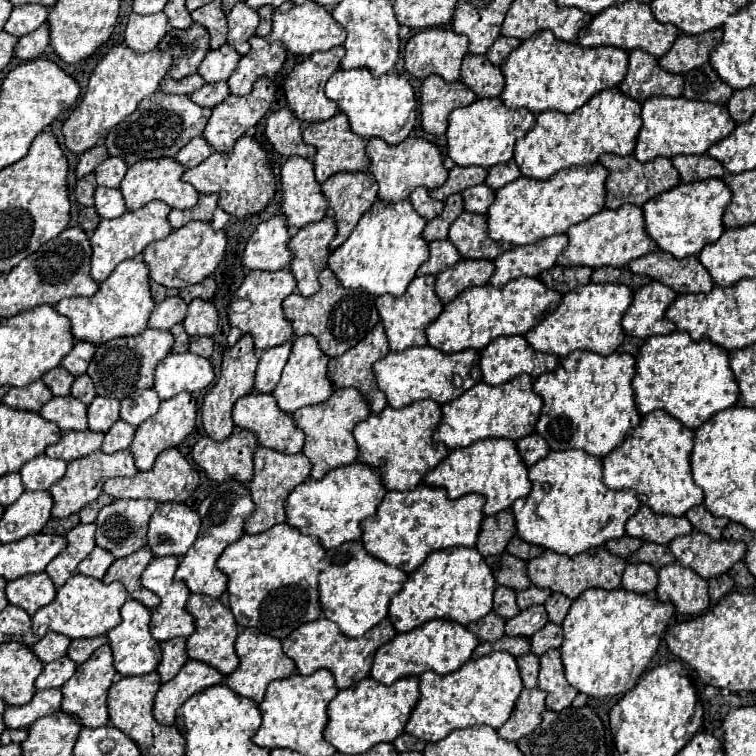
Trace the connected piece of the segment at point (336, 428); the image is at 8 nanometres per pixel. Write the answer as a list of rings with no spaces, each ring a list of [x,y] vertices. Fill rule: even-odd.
[[[355,388],[335,390],[329,400],[317,404],[317,406],[305,406],[305,408],[299,408],[293,412],[295,426],[305,432],[303,454],[311,462],[309,476],[313,480],[319,480],[325,472],[329,472],[333,468],[353,464],[357,460],[357,444],[353,438],[353,428],[361,420],[365,420],[369,414],[371,412],[367,408],[367,402],[361,398],[359,392],[355,392]]]

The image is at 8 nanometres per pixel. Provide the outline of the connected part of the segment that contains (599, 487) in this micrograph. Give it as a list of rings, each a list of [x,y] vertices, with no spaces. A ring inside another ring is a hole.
[[[565,450],[565,452],[549,452],[543,460],[529,468],[529,480],[533,484],[529,496],[525,500],[515,500],[511,512],[515,516],[517,536],[527,544],[537,544],[545,550],[553,550],[557,554],[575,556],[583,550],[601,546],[611,538],[621,538],[625,534],[625,522],[637,512],[639,500],[631,490],[609,490],[601,482],[601,458],[591,456],[583,450]]]

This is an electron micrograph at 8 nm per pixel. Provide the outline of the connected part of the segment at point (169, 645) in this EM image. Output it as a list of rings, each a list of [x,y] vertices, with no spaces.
[[[185,638],[161,642],[161,662],[157,666],[161,682],[169,682],[171,678],[175,678],[175,674],[187,662],[187,654],[183,652],[183,644],[185,644]]]

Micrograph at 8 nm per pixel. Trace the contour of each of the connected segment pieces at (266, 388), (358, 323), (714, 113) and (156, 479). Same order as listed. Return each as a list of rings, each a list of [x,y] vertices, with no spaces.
[[[291,342],[283,346],[275,346],[261,354],[257,370],[255,370],[255,386],[253,386],[257,392],[269,394],[275,388],[275,384],[281,378],[281,370],[287,362],[289,352],[291,352]]]
[[[325,268],[319,274],[321,290],[309,298],[303,298],[299,294],[291,294],[283,300],[283,312],[285,318],[291,322],[295,336],[311,334],[317,338],[319,348],[325,356],[335,358],[341,356],[345,350],[353,348],[363,336],[379,322],[377,308],[375,308],[375,296],[361,292],[361,290],[347,290],[337,280],[335,274]]]
[[[683,96],[647,98],[643,102],[641,120],[643,120],[643,126],[637,134],[637,144],[633,150],[633,156],[641,162],[647,162],[655,156],[673,158],[677,154],[705,154],[711,144],[727,138],[735,128],[735,122],[731,120],[725,106],[695,102]]]
[[[177,448],[163,450],[153,468],[137,472],[131,478],[109,478],[103,484],[103,492],[113,498],[153,498],[155,502],[185,502],[199,484],[199,472],[181,456]]]

